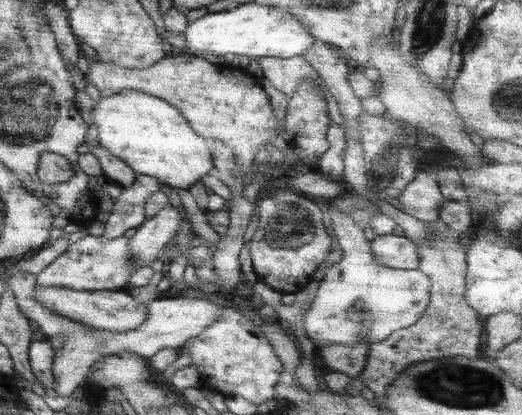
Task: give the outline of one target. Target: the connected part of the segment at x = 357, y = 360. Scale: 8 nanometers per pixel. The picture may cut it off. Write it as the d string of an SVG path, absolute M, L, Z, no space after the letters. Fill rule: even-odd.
M360 343L350 346L332 344L326 347L318 347L318 355L333 372L348 375L351 379L357 379L366 366L366 360L370 343Z

